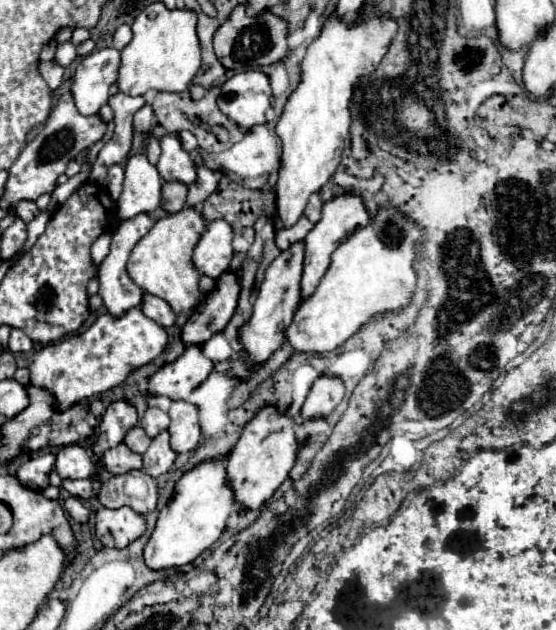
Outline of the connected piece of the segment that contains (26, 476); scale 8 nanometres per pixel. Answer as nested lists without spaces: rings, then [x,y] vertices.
[[[40,453],[40,455],[34,455],[28,461],[24,461],[18,467],[16,477],[18,477],[20,485],[24,485],[28,489],[44,491],[48,487],[48,475],[52,469],[54,469],[54,455]]]

